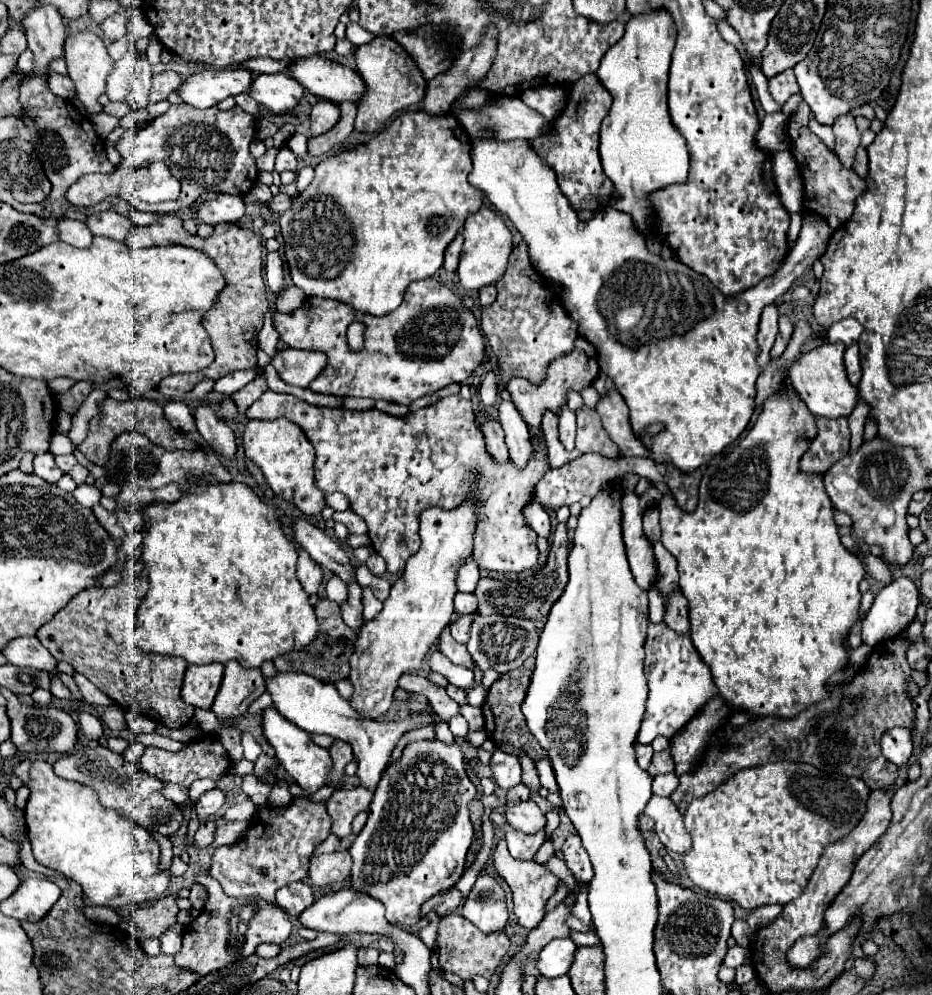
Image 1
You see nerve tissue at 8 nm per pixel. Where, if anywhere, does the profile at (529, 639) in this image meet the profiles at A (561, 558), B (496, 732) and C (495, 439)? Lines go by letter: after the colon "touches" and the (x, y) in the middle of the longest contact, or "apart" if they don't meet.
A: touches (508, 614)
B: touches (519, 666)
C: apart

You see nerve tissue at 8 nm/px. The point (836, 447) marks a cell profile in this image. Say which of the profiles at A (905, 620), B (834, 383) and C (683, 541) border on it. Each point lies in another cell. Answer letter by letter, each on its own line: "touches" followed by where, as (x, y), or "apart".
A: apart
B: touches (831, 417)
C: touches (805, 452)

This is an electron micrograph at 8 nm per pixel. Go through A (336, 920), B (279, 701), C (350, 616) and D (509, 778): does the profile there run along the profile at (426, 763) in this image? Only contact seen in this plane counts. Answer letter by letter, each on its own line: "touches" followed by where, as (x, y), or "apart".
A: touches (374, 900)
B: touches (380, 779)
C: apart
D: apart

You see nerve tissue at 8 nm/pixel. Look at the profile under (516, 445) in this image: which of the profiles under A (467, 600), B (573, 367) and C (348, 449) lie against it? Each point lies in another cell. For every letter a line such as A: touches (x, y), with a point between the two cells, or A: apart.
A: apart
B: touches (522, 418)
C: touches (527, 460)

